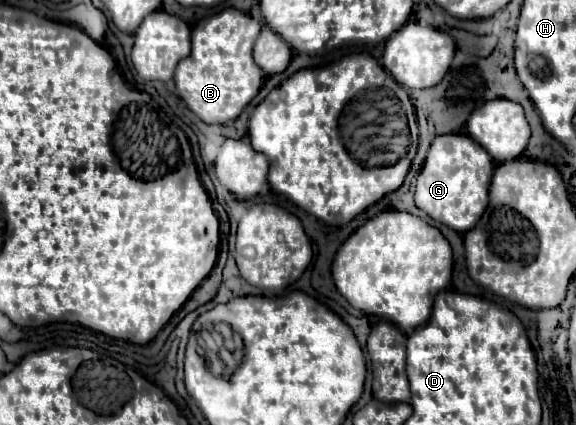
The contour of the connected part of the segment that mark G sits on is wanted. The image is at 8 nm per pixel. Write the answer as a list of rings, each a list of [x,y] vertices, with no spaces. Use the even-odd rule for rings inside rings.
[[[437,136],[431,142],[421,174],[417,176],[415,204],[433,220],[457,232],[467,232],[479,222],[487,208],[487,190],[493,176],[493,168],[495,162],[491,160],[491,156],[487,156],[487,150],[475,144],[471,136]]]

